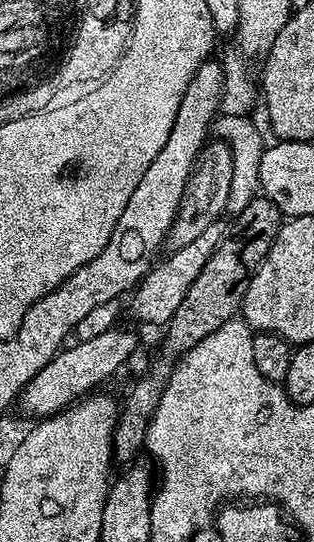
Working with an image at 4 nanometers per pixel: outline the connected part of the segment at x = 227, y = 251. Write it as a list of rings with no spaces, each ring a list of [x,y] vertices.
[[[263,195],[254,197],[243,211],[232,218],[233,226],[228,226],[225,238],[215,247],[215,255],[207,259],[203,271],[191,283],[183,303],[175,310],[175,315],[164,326],[165,338],[161,341],[161,354],[149,365],[149,370],[134,383],[125,397],[125,405],[120,406],[117,418],[117,429],[113,432],[113,460],[121,467],[136,462],[137,457],[147,445],[149,424],[159,407],[159,399],[163,399],[165,388],[178,361],[187,351],[194,349],[207,335],[219,331],[223,323],[234,320],[241,312],[241,304],[245,301],[245,286],[259,271],[263,259],[267,259],[267,251],[271,251],[271,243],[275,243],[275,235],[279,235],[283,224],[283,215],[275,203],[271,203]]]

